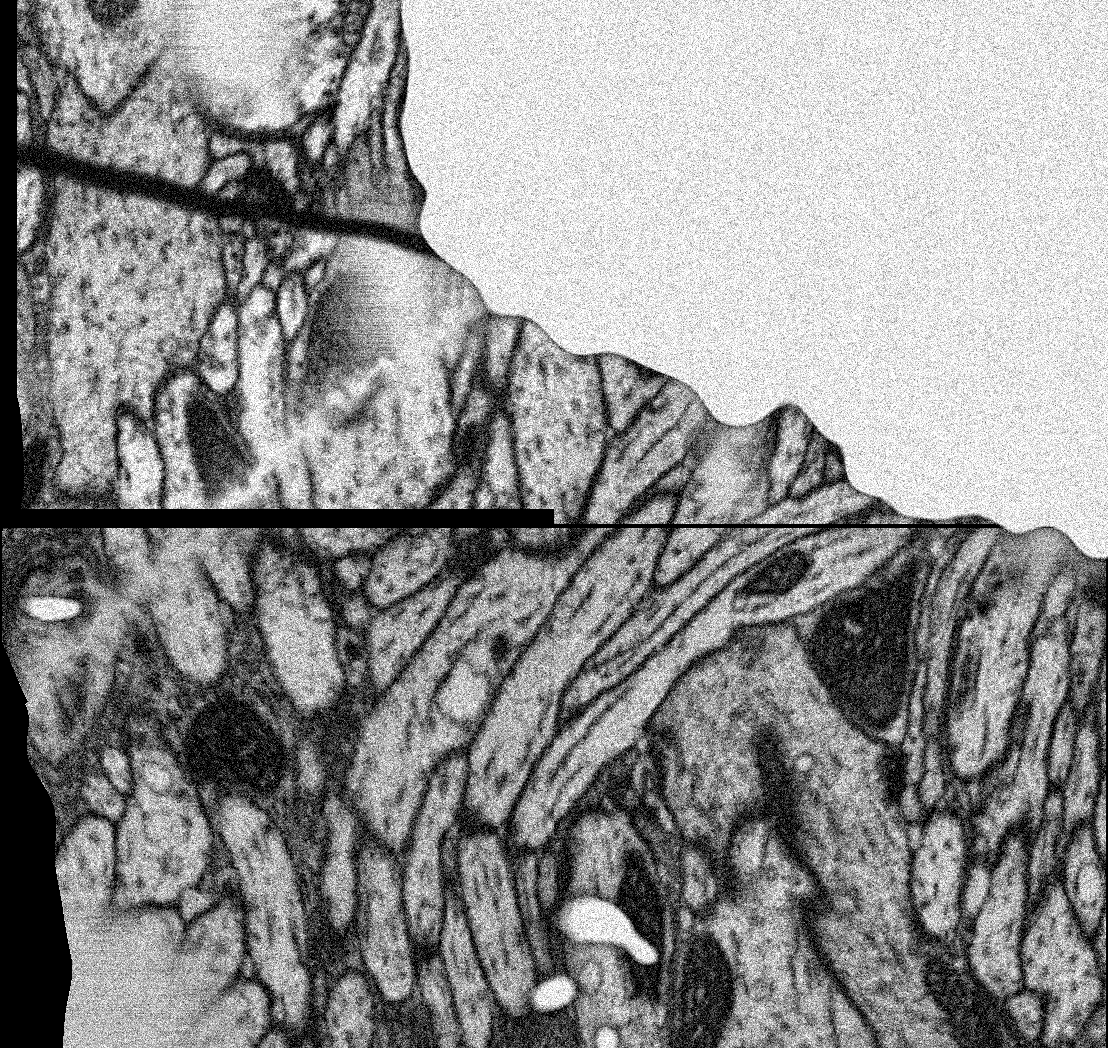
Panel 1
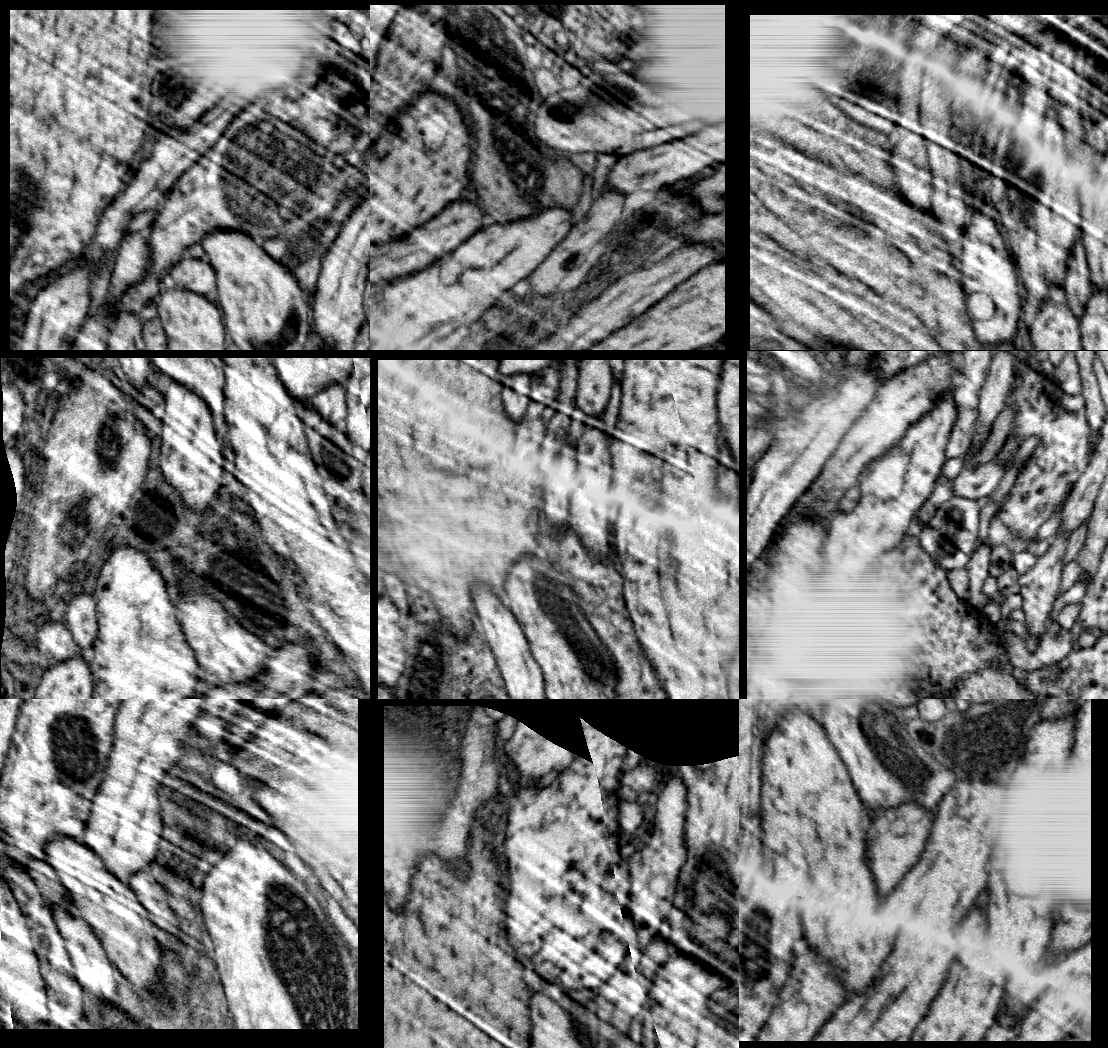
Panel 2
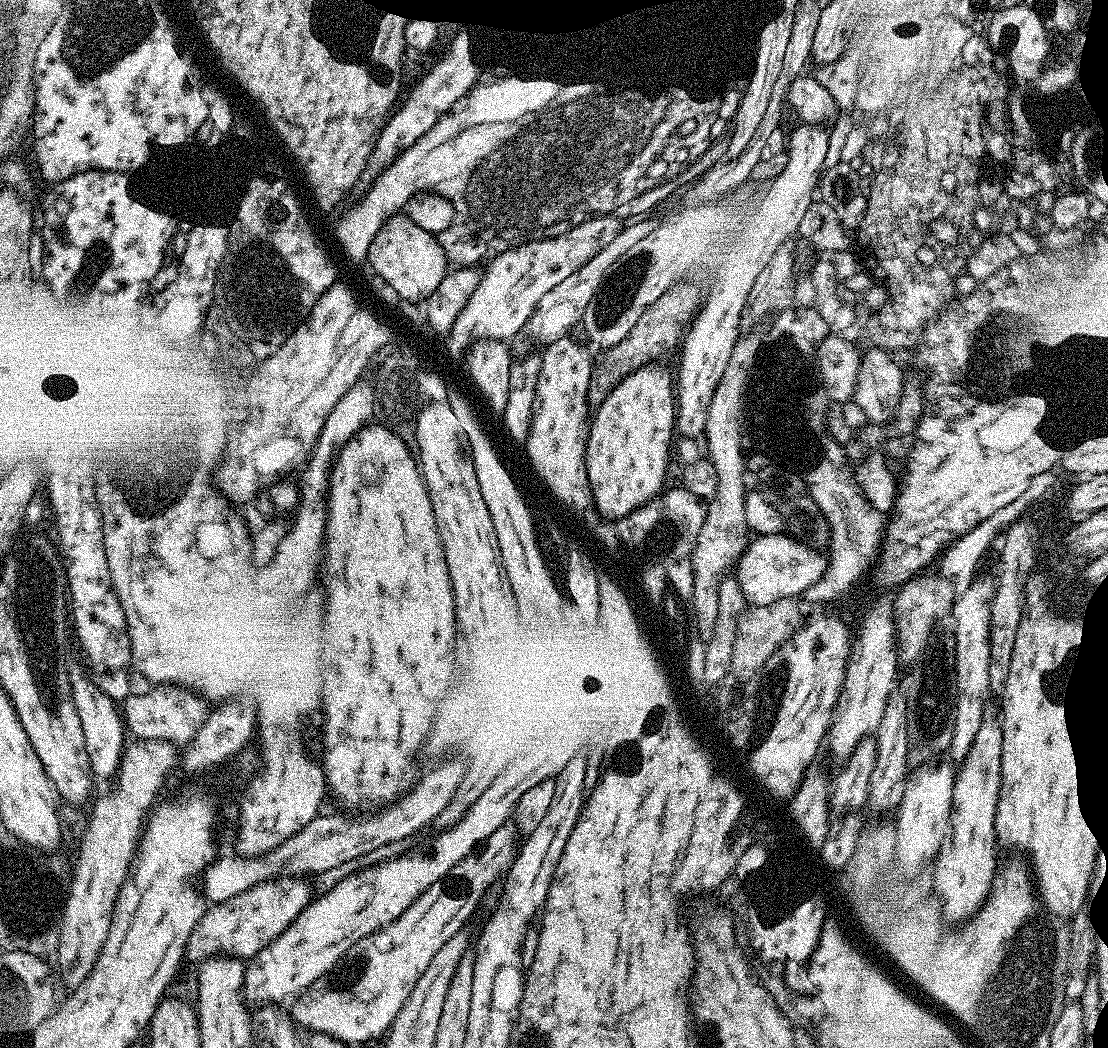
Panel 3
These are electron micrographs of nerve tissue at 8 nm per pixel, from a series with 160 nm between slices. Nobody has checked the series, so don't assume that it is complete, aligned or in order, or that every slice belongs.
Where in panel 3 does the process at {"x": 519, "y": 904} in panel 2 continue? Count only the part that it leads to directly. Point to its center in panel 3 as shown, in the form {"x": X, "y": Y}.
{"x": 136, "y": 67}

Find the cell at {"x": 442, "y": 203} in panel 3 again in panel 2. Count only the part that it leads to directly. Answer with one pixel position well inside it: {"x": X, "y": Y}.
{"x": 197, "y": 277}

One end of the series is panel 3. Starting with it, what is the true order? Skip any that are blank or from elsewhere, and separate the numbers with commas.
3, 1, 2

